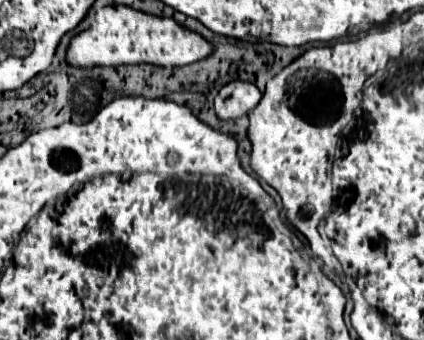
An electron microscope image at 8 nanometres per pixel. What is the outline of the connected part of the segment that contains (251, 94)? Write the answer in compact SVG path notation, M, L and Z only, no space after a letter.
M234 80L220 88L220 92L214 98L216 114L222 120L234 120L248 114L258 102L262 94L252 82Z

